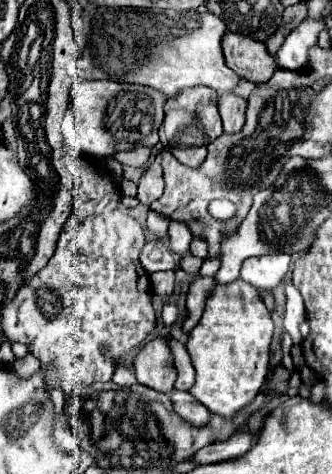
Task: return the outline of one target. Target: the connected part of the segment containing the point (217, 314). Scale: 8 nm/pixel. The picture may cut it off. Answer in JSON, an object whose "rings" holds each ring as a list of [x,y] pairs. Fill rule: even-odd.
{"rings":[[[244,280],[216,284],[206,300],[200,322],[188,334],[188,354],[196,368],[192,396],[212,414],[232,418],[258,394],[268,374],[274,322],[258,290]]]}

